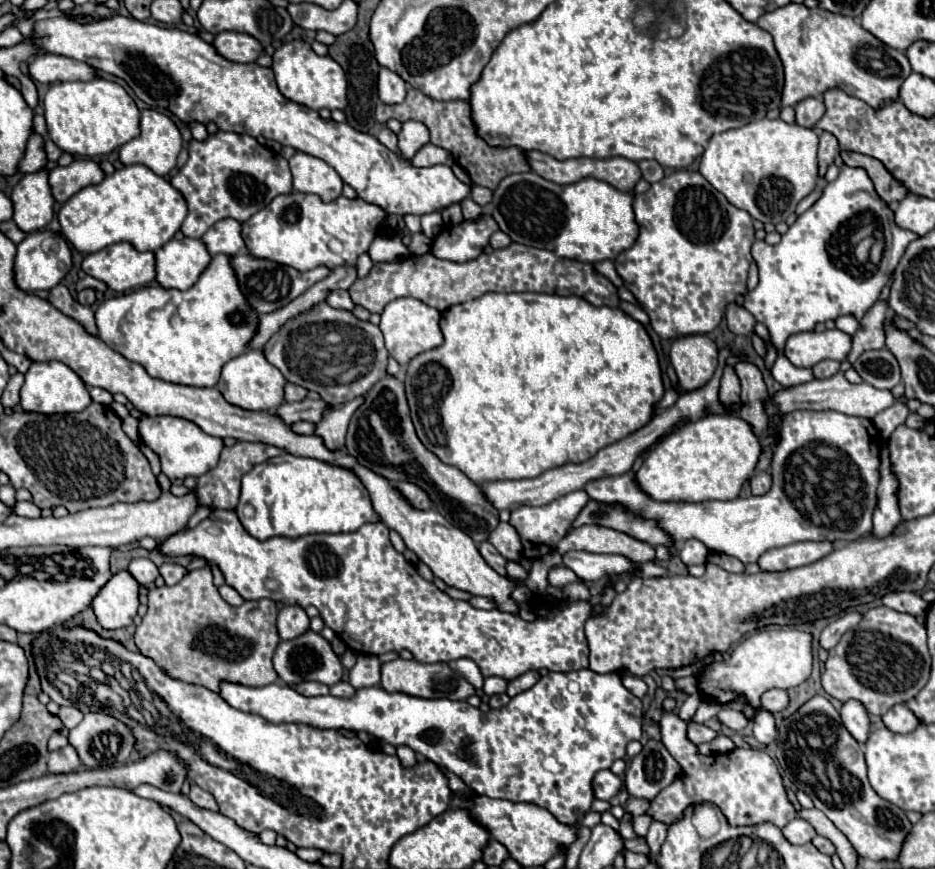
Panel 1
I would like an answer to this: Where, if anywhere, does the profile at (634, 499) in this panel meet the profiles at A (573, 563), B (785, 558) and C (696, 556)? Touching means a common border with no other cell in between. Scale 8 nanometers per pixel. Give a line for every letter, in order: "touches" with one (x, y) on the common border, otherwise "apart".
A: apart
B: touches (795, 542)
C: touches (698, 540)

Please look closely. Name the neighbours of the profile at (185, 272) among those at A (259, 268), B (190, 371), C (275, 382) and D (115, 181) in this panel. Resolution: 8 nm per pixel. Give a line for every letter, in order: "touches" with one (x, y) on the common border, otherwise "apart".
A: apart
B: touches (187, 288)
C: apart
D: touches (163, 244)

